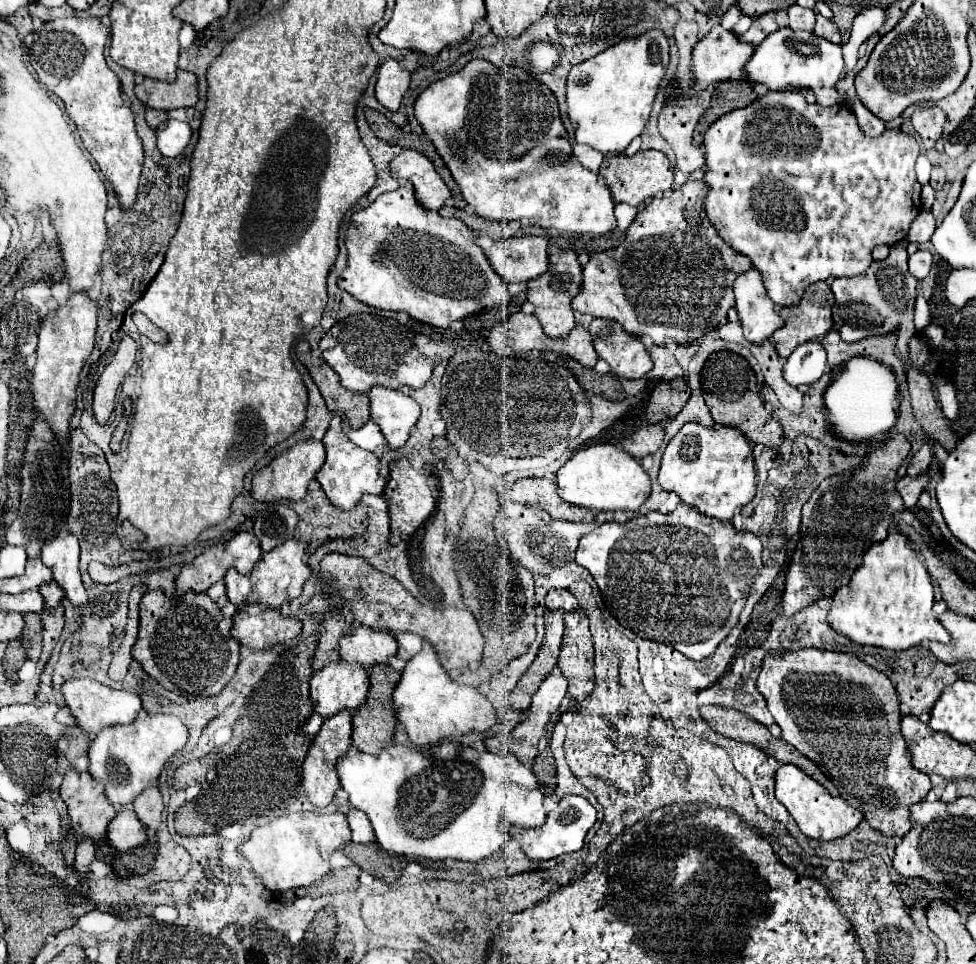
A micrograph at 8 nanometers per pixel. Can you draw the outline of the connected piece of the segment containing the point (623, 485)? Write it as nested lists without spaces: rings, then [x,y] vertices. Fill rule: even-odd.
[[[590,445],[588,449],[580,449],[566,465],[558,469],[556,483],[558,483],[558,495],[564,501],[578,507],[588,507],[592,511],[618,511],[618,509],[634,511],[650,497],[650,489],[652,489],[650,477],[642,469],[640,461],[616,445]]]

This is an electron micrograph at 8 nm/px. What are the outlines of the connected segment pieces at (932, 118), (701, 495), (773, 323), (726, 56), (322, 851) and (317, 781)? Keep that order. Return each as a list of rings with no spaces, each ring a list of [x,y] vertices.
[[[928,107],[928,109],[916,109],[912,115],[912,125],[918,131],[922,143],[926,149],[932,149],[936,139],[942,135],[942,125],[944,125],[944,111],[938,107]]]
[[[686,423],[662,455],[658,483],[666,491],[674,491],[682,503],[700,509],[708,517],[730,521],[734,509],[744,507],[756,495],[750,441],[736,427],[702,427],[698,423]]]
[[[756,267],[742,273],[738,281],[734,281],[734,293],[736,311],[744,329],[744,337],[748,341],[760,343],[784,325],[784,319],[776,313],[774,303],[766,293],[762,275]]]
[[[714,25],[694,47],[692,69],[696,75],[694,93],[712,83],[720,83],[738,73],[754,55],[754,45],[742,43],[734,31]]]
[[[300,811],[278,817],[264,827],[252,831],[250,839],[240,845],[240,853],[262,875],[270,891],[288,891],[308,887],[330,871],[330,855],[350,841],[350,827],[344,813],[310,813]]]
[[[340,711],[332,717],[328,717],[324,723],[322,723],[322,729],[320,733],[316,735],[306,759],[304,759],[304,779],[302,779],[302,785],[306,789],[306,795],[308,799],[316,805],[316,807],[326,807],[336,789],[340,787],[340,779],[338,779],[338,773],[336,773],[336,759],[346,755],[348,753],[348,747],[350,747],[350,739],[352,737],[352,715],[350,711]]]

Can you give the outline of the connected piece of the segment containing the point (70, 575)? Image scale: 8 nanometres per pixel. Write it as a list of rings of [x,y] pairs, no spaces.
[[[60,533],[52,541],[48,541],[42,547],[42,561],[46,567],[52,569],[54,581],[62,585],[66,597],[74,605],[84,605],[88,601],[86,589],[80,579],[78,571],[78,553],[80,553],[80,543],[74,533]]]

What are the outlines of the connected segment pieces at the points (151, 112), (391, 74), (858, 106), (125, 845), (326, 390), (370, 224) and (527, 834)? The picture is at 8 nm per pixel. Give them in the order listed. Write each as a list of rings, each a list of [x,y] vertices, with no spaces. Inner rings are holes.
[[[146,109],[146,121],[150,125],[150,129],[156,129],[162,121],[168,119],[166,111],[158,111],[158,109]]]
[[[386,59],[378,69],[376,99],[390,111],[398,111],[404,93],[410,87],[410,71],[402,69],[398,61]]]
[[[846,97],[846,99],[850,101],[850,107],[852,107],[852,111],[854,111],[856,119],[858,119],[858,125],[860,125],[860,129],[862,129],[866,135],[878,137],[878,135],[886,129],[886,123],[884,123],[882,119],[878,119],[872,111],[868,111],[858,97]]]
[[[122,809],[108,825],[108,839],[118,851],[134,849],[148,839],[146,825],[136,817],[134,809]]]
[[[300,341],[296,345],[296,357],[310,371],[314,383],[318,385],[318,389],[326,401],[326,407],[332,413],[344,415],[350,421],[352,429],[360,429],[368,423],[370,403],[368,403],[368,397],[364,393],[348,391],[346,387],[342,387],[340,377],[334,373],[334,369],[324,359],[312,357],[310,345],[306,345],[306,341]]]
[[[404,183],[396,191],[382,193],[372,205],[352,215],[346,231],[346,249],[348,265],[338,277],[338,287],[376,309],[406,311],[422,323],[446,327],[452,321],[464,319],[480,309],[498,307],[508,301],[506,283],[502,283],[502,277],[494,273],[482,249],[474,243],[472,231],[460,219],[444,219],[436,211],[422,209],[410,183]]]
[[[564,797],[558,803],[558,809],[548,813],[548,819],[542,827],[538,827],[538,829],[518,829],[514,833],[514,837],[518,839],[520,847],[524,849],[524,853],[530,859],[536,859],[536,861],[554,859],[558,855],[582,849],[584,837],[592,829],[594,823],[596,823],[596,809],[590,805],[590,801],[586,797]]]

